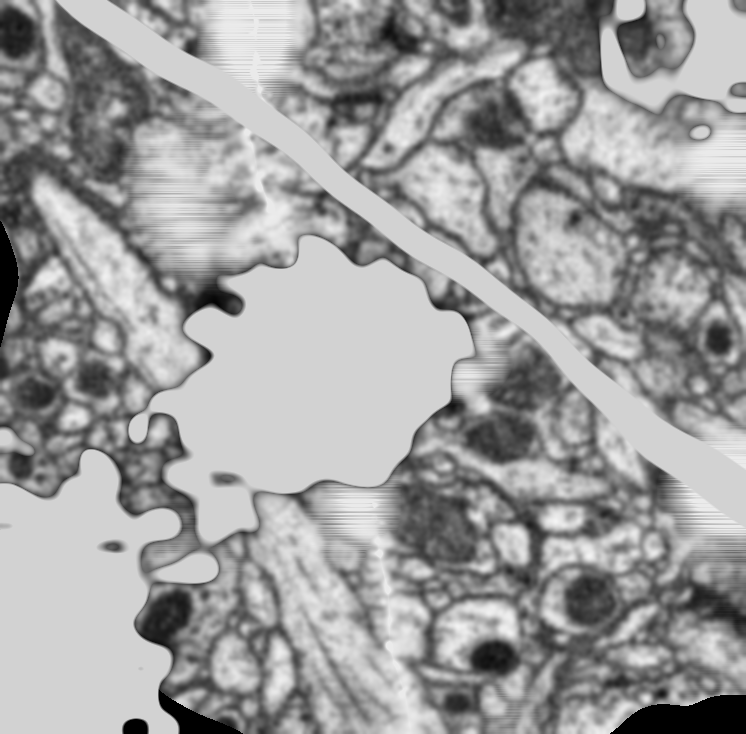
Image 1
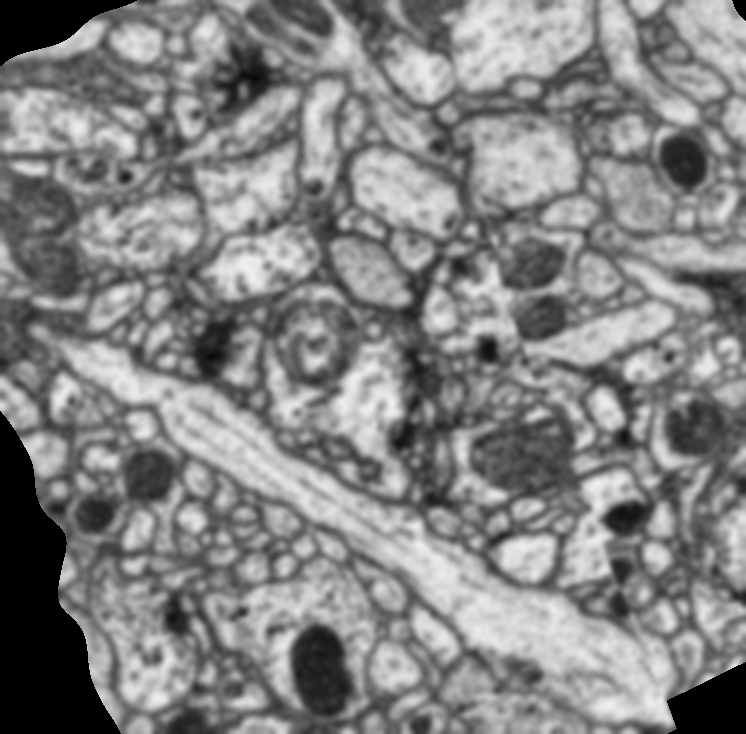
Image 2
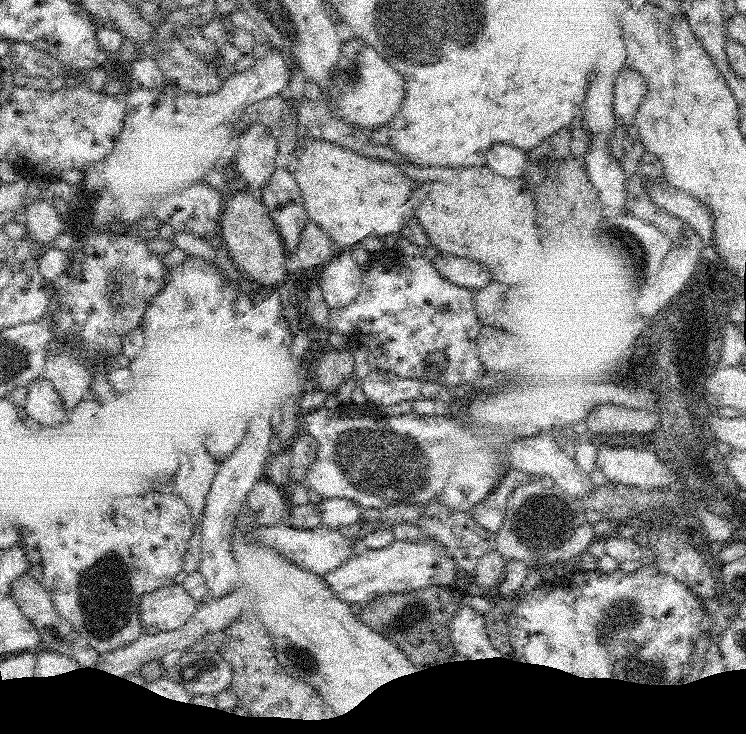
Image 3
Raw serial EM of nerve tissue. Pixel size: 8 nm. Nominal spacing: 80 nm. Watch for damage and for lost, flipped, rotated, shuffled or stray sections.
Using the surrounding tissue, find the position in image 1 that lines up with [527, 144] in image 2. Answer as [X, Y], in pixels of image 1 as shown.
[586, 251]

